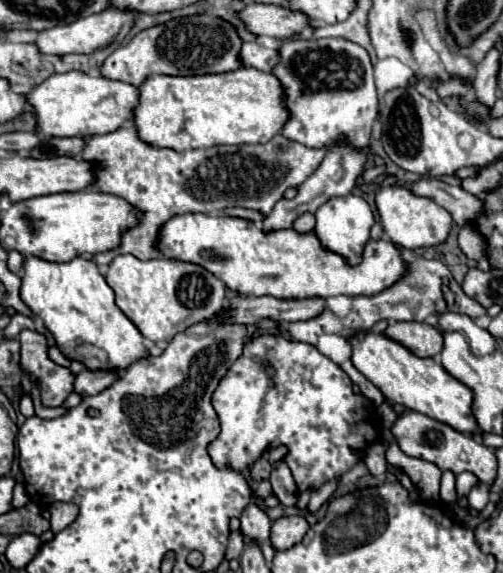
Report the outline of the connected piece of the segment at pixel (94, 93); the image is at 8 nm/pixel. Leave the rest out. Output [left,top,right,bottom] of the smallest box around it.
[29,70,139,138]

